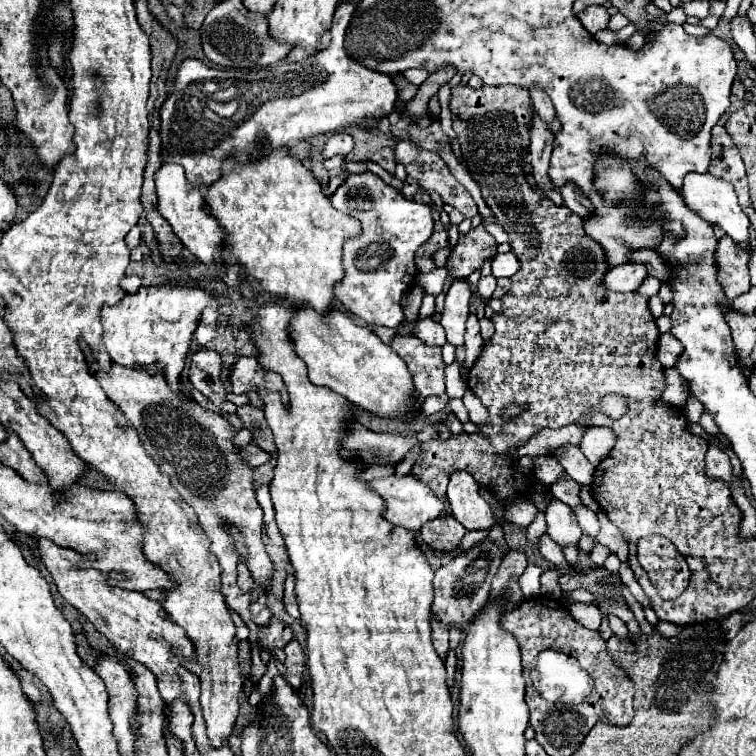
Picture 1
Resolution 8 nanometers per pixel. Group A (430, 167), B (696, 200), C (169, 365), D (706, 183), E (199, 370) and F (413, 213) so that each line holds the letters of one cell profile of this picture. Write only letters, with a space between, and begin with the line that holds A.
A
B D
C
E
F

